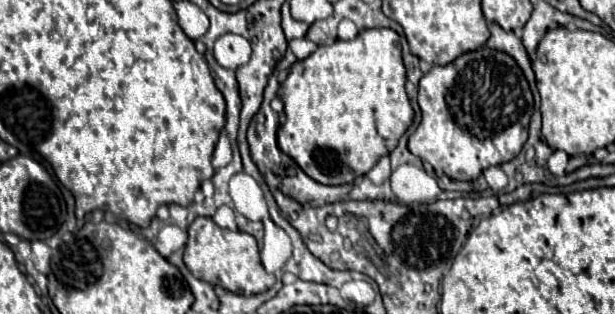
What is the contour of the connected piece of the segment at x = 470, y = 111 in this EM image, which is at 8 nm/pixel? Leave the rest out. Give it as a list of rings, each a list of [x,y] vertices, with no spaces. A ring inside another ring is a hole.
[[[483,46],[459,56],[457,68],[455,64],[433,66],[419,82],[419,106],[423,118],[417,130],[409,136],[411,154],[429,162],[433,168],[441,168],[451,180],[471,182],[477,180],[489,166],[509,162],[521,152],[523,144],[527,142],[527,128],[533,114],[533,94],[523,70],[511,56]]]

